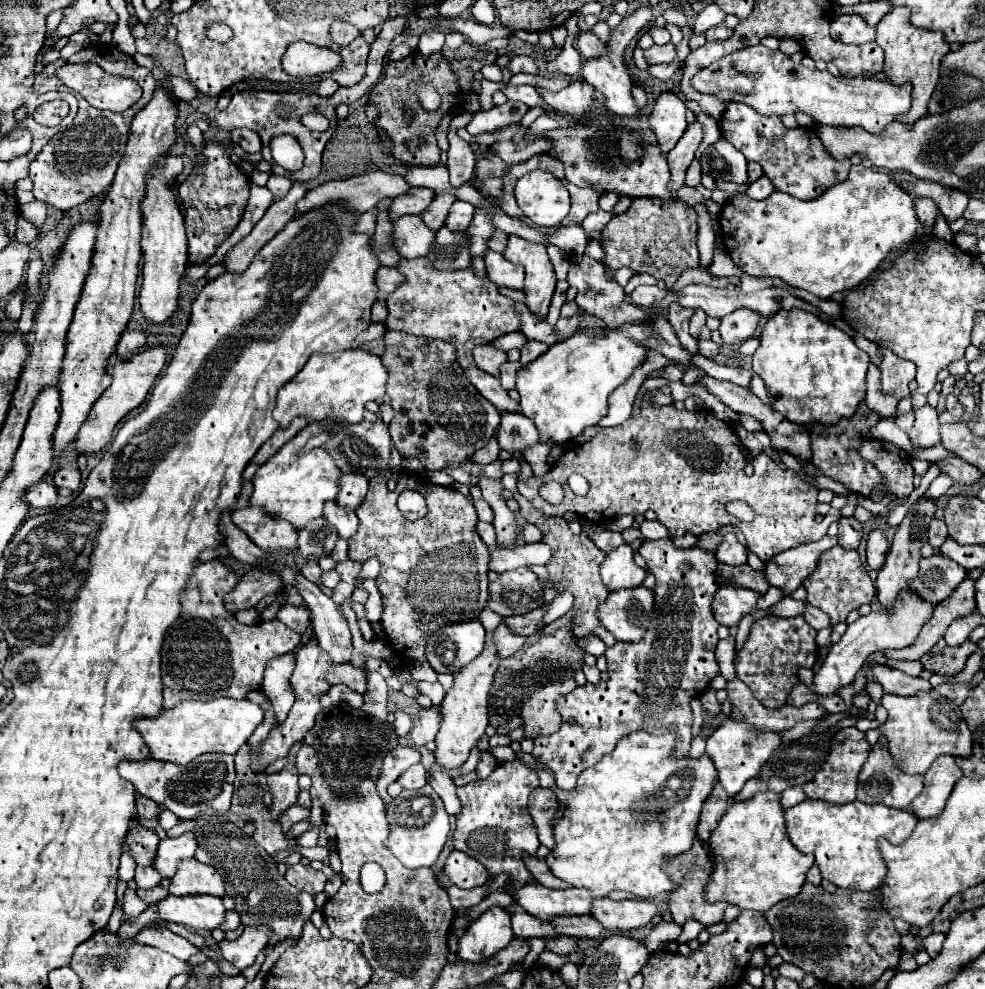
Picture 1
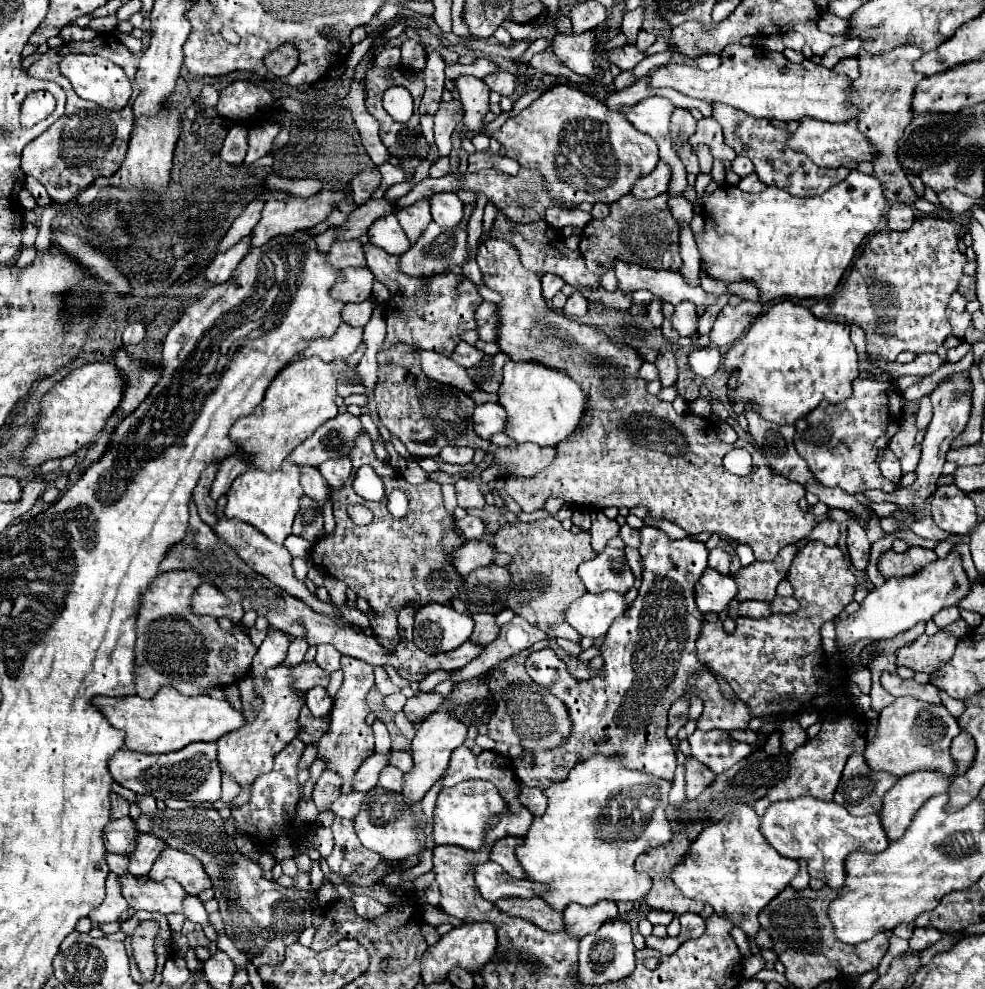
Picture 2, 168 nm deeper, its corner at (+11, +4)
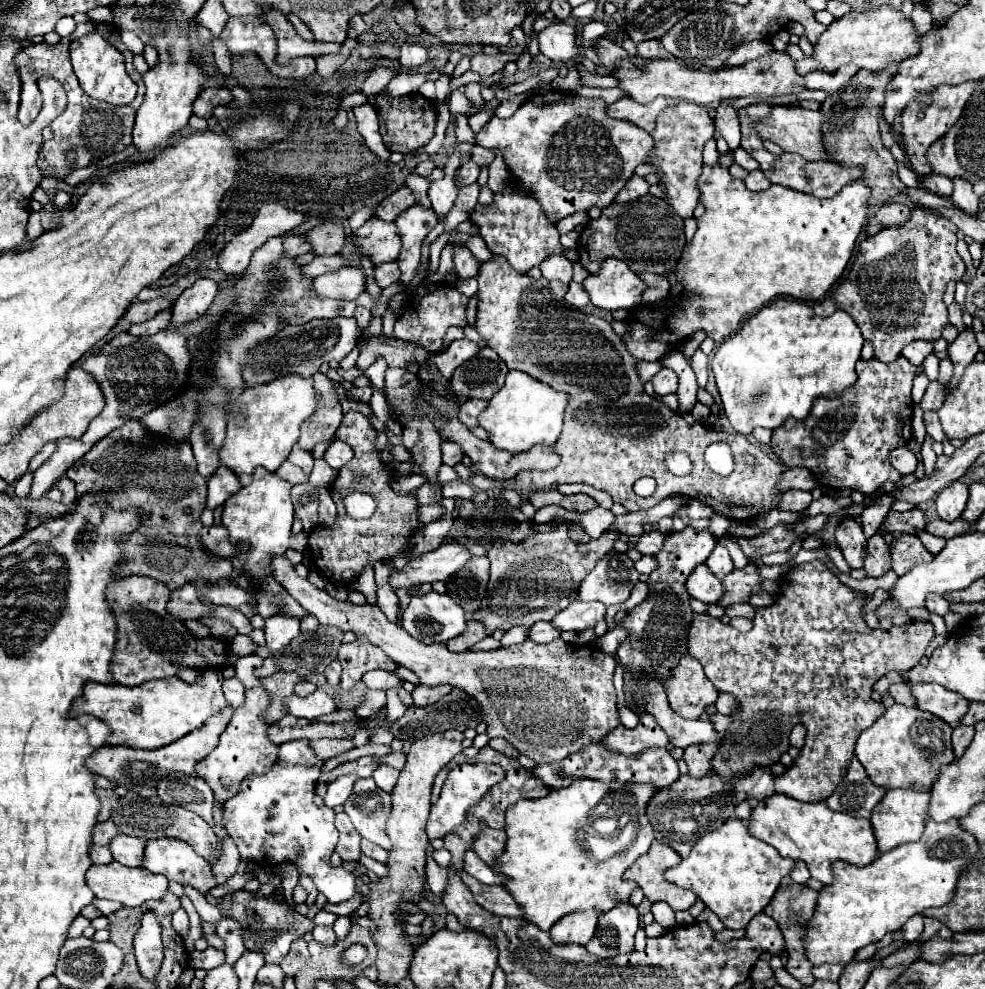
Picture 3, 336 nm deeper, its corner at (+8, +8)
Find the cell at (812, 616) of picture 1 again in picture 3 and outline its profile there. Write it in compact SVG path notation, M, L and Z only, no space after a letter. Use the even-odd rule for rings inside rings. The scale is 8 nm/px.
M761 591L761 593L755 593L755 595L751 595L749 603L753 603L755 607L769 607L769 605L773 605L773 603L775 603L775 595Z

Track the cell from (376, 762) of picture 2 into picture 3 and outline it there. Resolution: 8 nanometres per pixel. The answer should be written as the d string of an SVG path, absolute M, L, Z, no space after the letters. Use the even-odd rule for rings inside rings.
M343 775L337 781L329 783L327 795L325 795L325 805L327 807L337 807L347 801L347 797L353 793L353 785L357 781L357 775Z

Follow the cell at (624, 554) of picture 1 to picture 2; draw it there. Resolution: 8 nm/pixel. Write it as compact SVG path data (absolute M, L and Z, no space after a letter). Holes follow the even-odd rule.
M606 547L594 559L584 561L578 567L578 577L582 579L588 593L616 591L624 595L634 585L634 575L624 551L612 547Z

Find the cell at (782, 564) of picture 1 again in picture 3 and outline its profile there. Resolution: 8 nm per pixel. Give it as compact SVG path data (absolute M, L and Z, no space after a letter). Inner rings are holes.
M749 563L747 567L743 569L733 569L725 579L723 579L723 585L725 585L725 595L723 599L719 601L723 607L731 605L731 603L737 603L737 601L749 601L749 597L753 593L759 593L763 591L763 577L759 575L759 569Z

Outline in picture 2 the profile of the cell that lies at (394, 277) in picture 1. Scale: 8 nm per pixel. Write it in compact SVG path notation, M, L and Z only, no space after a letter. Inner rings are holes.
M366 267L348 269L348 271L342 271L342 277L332 285L330 293L334 299L342 303L348 303L348 301L360 303L360 301L366 301L368 295L372 293L372 283L374 283L374 275Z

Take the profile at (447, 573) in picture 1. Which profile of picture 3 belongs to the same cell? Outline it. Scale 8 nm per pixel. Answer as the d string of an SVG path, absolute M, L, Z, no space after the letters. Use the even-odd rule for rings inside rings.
M349 411L343 417L343 423L339 431L335 433L335 439L345 441L355 451L355 457L337 473L335 483L331 485L331 495L337 505L337 521L331 527L315 527L315 531L309 535L309 553L319 569L319 573L325 579L333 579L335 583L347 583L351 579L357 579L369 563L377 563L377 559L395 559L403 551L407 551L409 541L417 529L423 527L419 521L419 503L413 493L399 495L391 489L393 475L385 467L385 463L379 459L379 451L375 447L375 437L379 431L375 431L369 423L369 419L357 411ZM351 491L367 493L375 499L377 511L367 521L355 521L345 513L343 497Z

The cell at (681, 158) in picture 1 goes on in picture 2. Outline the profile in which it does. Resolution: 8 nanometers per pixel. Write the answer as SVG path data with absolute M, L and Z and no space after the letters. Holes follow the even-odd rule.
M660 161L652 173L648 173L646 177L642 177L634 183L630 193L636 199L652 199L660 193L666 193L668 183L670 183L670 167Z

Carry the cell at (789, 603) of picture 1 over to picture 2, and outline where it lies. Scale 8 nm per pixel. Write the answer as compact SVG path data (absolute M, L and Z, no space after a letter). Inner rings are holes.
M742 601L738 605L736 613L740 617L768 617L768 615L772 615L770 605L768 603L760 603L760 601Z

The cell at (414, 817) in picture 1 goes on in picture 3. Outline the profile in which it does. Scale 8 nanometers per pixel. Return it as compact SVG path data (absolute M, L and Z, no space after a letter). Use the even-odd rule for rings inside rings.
M359 779L351 797L345 801L345 813L361 837L389 849L385 823L389 815L389 793L379 791L373 779Z

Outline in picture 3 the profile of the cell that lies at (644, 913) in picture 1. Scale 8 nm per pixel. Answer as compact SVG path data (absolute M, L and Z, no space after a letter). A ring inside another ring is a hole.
M575 911L571 915L565 915L551 927L551 939L555 943L579 943L585 945L591 935L595 933L597 921L601 911Z

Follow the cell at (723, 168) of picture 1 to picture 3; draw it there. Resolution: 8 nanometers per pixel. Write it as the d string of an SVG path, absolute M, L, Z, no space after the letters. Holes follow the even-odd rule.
M719 105L717 107L715 135L723 137L731 151L735 151L739 147L739 139L741 139L739 119L737 119L737 111L733 107L727 107L727 105Z

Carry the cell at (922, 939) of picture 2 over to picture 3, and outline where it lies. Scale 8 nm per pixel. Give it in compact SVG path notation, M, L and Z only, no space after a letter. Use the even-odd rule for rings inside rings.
M925 919L925 929L923 929L923 933L921 933L921 941L925 941L925 939L931 939L931 937L935 937L935 935L939 935L939 937L949 937L949 935L953 935L953 931L945 925L945 923L941 923L939 919Z

